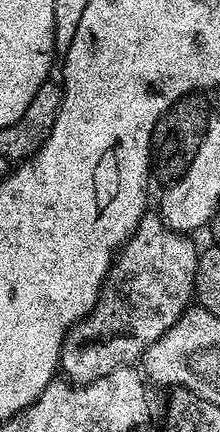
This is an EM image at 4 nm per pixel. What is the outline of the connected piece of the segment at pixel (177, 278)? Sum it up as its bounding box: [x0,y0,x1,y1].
[120,216,196,335]

